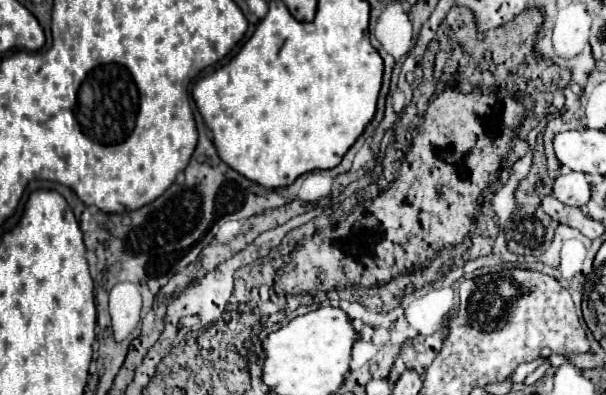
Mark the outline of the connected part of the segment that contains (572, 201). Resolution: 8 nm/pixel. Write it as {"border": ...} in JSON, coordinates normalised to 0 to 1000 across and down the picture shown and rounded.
{"border":[[[927,438],[914,453],[911,494],[931,519],[964,524],[974,504],[974,463],[967,458],[964,438]]]}

